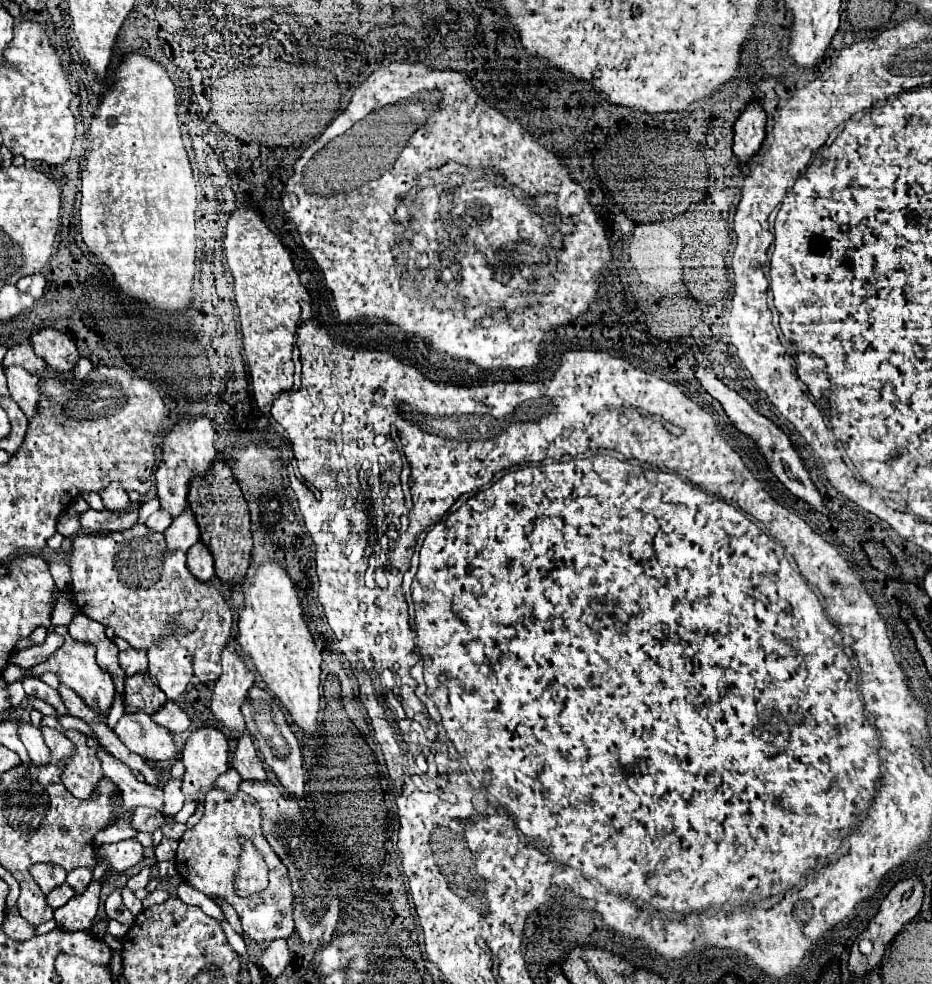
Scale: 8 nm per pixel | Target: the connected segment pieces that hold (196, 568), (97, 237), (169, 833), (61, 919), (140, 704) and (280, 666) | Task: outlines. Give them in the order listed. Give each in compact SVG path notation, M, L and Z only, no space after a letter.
M197 542L195 546L189 548L189 552L187 552L187 568L201 582L209 582L211 576L215 574L213 572L213 556L201 542Z
M129 54L119 66L117 82L103 96L87 134L87 154L81 168L81 234L95 258L113 274L117 286L133 300L165 312L181 312L193 304L195 276L195 180L181 146L175 86L157 62Z
M171 816L167 818L167 824L165 824L165 828L163 828L163 836L167 836L167 838L181 838L181 834L185 832L185 826L183 824L177 824Z
M101 880L91 882L83 894L73 896L65 906L55 910L55 922L59 928L69 930L69 932L93 930L93 920L99 908L99 890L101 890L99 882Z
M137 672L125 680L123 704L127 714L139 710L147 714L155 714L165 702L167 702L165 694L161 694L161 690L155 686L155 682L149 678L147 672Z
M263 562L245 586L245 608L239 614L239 646L255 664L265 688L287 708L291 720L303 734L313 738L319 730L321 714L321 654L303 620L295 586L275 562Z

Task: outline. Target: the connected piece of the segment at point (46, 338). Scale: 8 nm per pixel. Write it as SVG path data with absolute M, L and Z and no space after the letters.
M47 328L33 334L33 348L35 354L45 360L57 374L69 374L77 366L79 352L75 344L61 332Z

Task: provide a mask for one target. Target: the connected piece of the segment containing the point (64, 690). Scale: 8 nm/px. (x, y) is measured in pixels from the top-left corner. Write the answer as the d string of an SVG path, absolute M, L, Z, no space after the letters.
M59 686L57 692L61 694L61 700L67 706L67 710L69 710L71 716L77 716L77 718L81 718L85 722L97 720L97 714L93 714L93 710L89 706L85 706L85 702L73 690L69 690L67 686Z

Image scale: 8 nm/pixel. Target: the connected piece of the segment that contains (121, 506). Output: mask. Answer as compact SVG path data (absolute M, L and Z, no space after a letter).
M111 482L105 490L99 492L103 498L103 504L109 512L125 512L129 508L129 496L127 492L121 488L119 482Z

